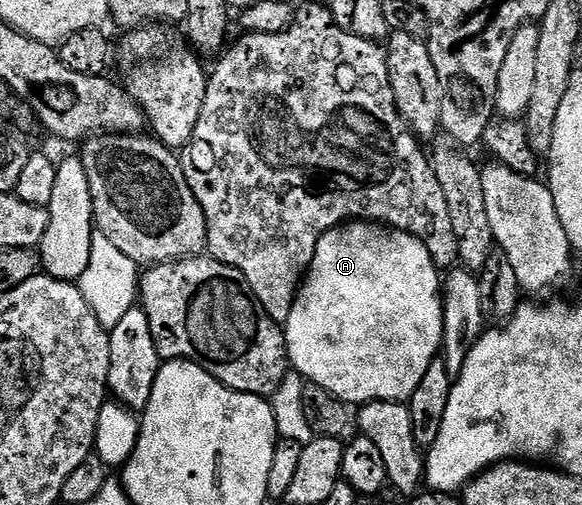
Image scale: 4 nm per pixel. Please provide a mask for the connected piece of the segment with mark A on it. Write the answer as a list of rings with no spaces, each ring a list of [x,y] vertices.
[[[352,220],[341,226],[334,226],[321,236],[317,248],[313,252],[311,266],[307,269],[303,285],[295,296],[293,312],[289,312],[289,320],[285,323],[287,335],[287,356],[290,365],[312,386],[325,389],[333,397],[346,404],[362,404],[364,402],[403,402],[410,399],[411,393],[421,384],[421,376],[429,372],[429,364],[440,357],[443,349],[443,295],[441,293],[441,271],[435,265],[433,256],[417,236],[407,234],[403,230],[394,230],[377,222]]]

